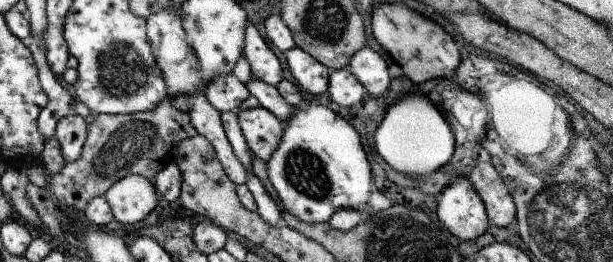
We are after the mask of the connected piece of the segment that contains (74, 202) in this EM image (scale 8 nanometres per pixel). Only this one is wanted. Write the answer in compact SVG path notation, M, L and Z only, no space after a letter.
M168 95L154 110L128 114L98 113L94 115L94 121L90 124L90 133L87 135L83 155L74 162L68 161L58 174L50 175L48 190L58 200L60 209L81 213L93 198L102 197L112 184L128 174L138 174L152 180L160 170L175 162L178 144L194 136L198 136L198 132L192 126L190 116L186 112L176 110Z

